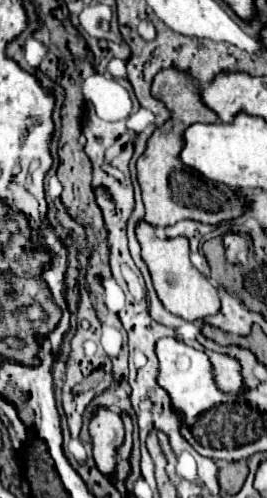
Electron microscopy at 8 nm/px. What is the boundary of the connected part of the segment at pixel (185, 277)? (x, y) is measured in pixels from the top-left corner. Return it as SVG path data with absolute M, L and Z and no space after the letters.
M139 223L137 227L137 239L141 243L141 255L147 263L155 291L165 305L167 311L171 311L177 317L183 317L187 321L205 319L221 309L221 299L217 289L211 285L211 281L199 273L199 269L189 259L189 239L187 237L175 237L175 239L159 239L155 235L155 227L149 223Z

